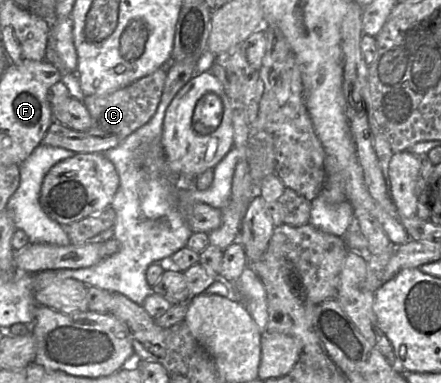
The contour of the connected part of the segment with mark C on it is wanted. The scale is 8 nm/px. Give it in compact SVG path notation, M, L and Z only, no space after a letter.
M161 67L128 86L105 94L84 96L82 102L89 111L91 125L85 131L70 129L53 121L41 144L60 147L75 153L102 152L118 146L128 135L146 124L157 110L161 99L167 67Z

